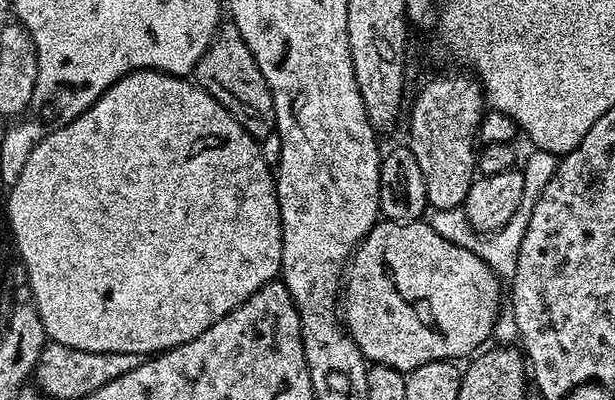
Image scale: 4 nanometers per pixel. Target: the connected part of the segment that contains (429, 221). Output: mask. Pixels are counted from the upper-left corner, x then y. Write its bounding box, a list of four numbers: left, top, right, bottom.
[422,148,558,280]

